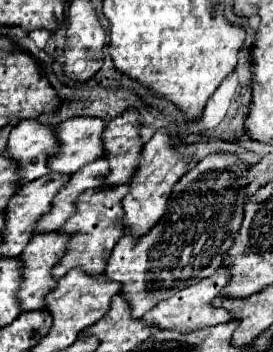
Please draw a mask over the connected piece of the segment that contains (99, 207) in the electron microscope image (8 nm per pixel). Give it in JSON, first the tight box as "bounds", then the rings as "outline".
{"bounds":[52,183,130,277],"outline":[[[124,183],[124,185],[112,185],[112,187],[96,189],[92,195],[88,191],[80,195],[80,199],[76,201],[76,205],[78,205],[76,215],[70,217],[60,227],[60,231],[64,231],[64,233],[76,233],[76,237],[70,241],[70,245],[66,249],[66,255],[54,267],[52,275],[62,277],[72,267],[80,267],[80,269],[84,269],[90,275],[104,273],[104,267],[108,265],[108,259],[110,259],[110,253],[112,253],[116,241],[124,235],[124,227],[122,227],[122,217],[124,217],[122,199],[124,199],[124,195],[128,191],[130,191],[130,183]]]}

